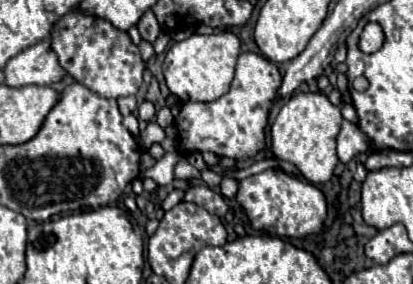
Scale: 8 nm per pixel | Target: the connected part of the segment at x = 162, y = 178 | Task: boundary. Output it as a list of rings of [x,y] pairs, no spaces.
[[[166,152],[154,166],[142,172],[144,178],[153,179],[159,186],[171,184],[174,177],[174,168],[182,155],[178,152]]]

